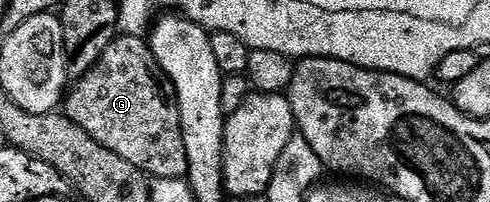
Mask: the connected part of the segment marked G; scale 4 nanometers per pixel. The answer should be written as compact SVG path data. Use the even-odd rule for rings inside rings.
M144 36L114 37L107 51L99 55L97 65L72 82L63 101L63 113L69 117L71 123L81 127L91 139L107 147L107 151L115 151L115 155L127 159L127 163L135 163L135 167L139 167L150 178L188 178L187 147L183 147L183 127L181 112L177 106L177 92L169 82L169 77L159 67Z

